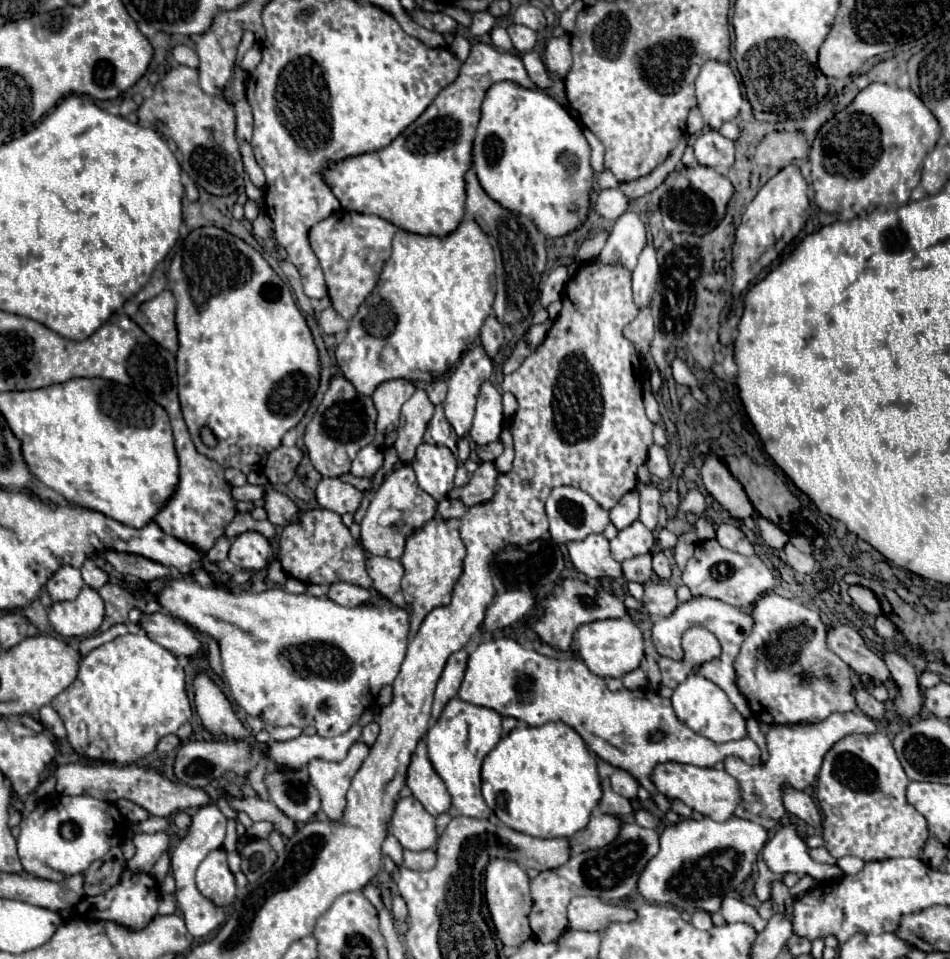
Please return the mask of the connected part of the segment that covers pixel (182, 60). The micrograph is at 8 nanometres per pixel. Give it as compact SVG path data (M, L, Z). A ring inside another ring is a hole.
M182 44L174 46L174 48L172 48L172 56L174 56L174 60L176 60L178 64L190 66L190 68L196 68L196 66L198 66L198 56L196 56L196 52L194 52L192 48L188 48L188 46L182 46Z

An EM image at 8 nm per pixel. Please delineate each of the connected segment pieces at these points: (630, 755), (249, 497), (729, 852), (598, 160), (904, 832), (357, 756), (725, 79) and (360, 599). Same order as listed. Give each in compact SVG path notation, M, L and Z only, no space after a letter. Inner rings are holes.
M511 637L492 638L470 652L458 696L470 704L492 708L500 716L524 720L530 726L542 726L556 720L568 724L604 762L638 778L638 782L654 794L654 802L664 812L670 808L670 800L662 796L650 780L656 764L680 762L712 768L728 756L742 758L750 766L760 764L760 748L750 738L716 744L684 726L676 718L670 700L662 698L658 692L626 688L610 692L604 678L592 674L582 660L546 658ZM652 730L664 730L664 736L660 740L652 740Z
M252 484L234 486L234 488L232 488L232 498L234 498L234 500L252 502L252 500L260 500L262 494L264 494L264 490L266 490L266 486L252 486Z
M732 816L726 822L716 822L712 818L702 818L702 820L680 820L678 824L668 826L662 836L660 836L660 852L648 862L648 866L642 870L640 880L638 880L638 890L640 894L650 900L650 902L660 902L660 904L672 904L678 910L706 910L706 912L716 912L720 908L722 898L728 892L734 892L752 872L752 864L762 850L762 846L768 840L768 830L764 826L736 818ZM680 876L680 892L674 888L674 878Z
M582 126L582 132L590 144L590 150L592 150L592 168L594 172L602 172L604 170L604 148L602 148L602 142L598 138L594 138L594 134Z
M880 732L868 736L852 734L836 742L830 748L830 752L824 756L824 766L818 776L818 792L816 792L820 810L824 814L822 836L826 840L826 850L834 858L852 854L862 858L864 862L898 858L898 856L920 856L928 840L928 828L926 828L926 818L906 798L908 782L910 780L886 734Z
M356 742L348 756L342 762L326 762L326 760L312 760L308 764L310 782L320 792L320 800L324 804L324 814L330 820L340 820L346 808L346 792L354 774L360 770L364 758L368 756L370 748L362 742Z
M704 62L696 78L696 96L704 122L714 130L732 120L742 106L740 82L728 62Z
M336 582L328 590L328 598L338 602L340 606L360 606L364 602L372 602L372 594L366 588L348 584L348 582Z

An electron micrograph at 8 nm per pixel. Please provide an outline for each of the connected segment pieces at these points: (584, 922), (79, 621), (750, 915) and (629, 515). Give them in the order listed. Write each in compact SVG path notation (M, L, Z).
M576 896L568 904L572 930L604 930L610 922L630 922L636 914L632 908L612 906L594 896Z
M84 586L76 600L54 602L48 614L60 636L90 636L104 620L104 602L98 590Z
M726 896L724 902L722 902L722 916L726 918L726 922L746 922L750 924L752 928L758 926L756 920L760 920L760 914L754 906L738 900L738 898L730 898Z
M638 490L628 492L628 494L610 510L610 522L612 522L618 530L630 526L634 520L638 520L638 512L640 512L638 504L640 504Z

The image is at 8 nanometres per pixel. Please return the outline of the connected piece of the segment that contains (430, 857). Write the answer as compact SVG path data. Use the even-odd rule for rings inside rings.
M404 850L404 866L410 870L430 870L434 864L436 864L434 850L422 850L422 852Z

